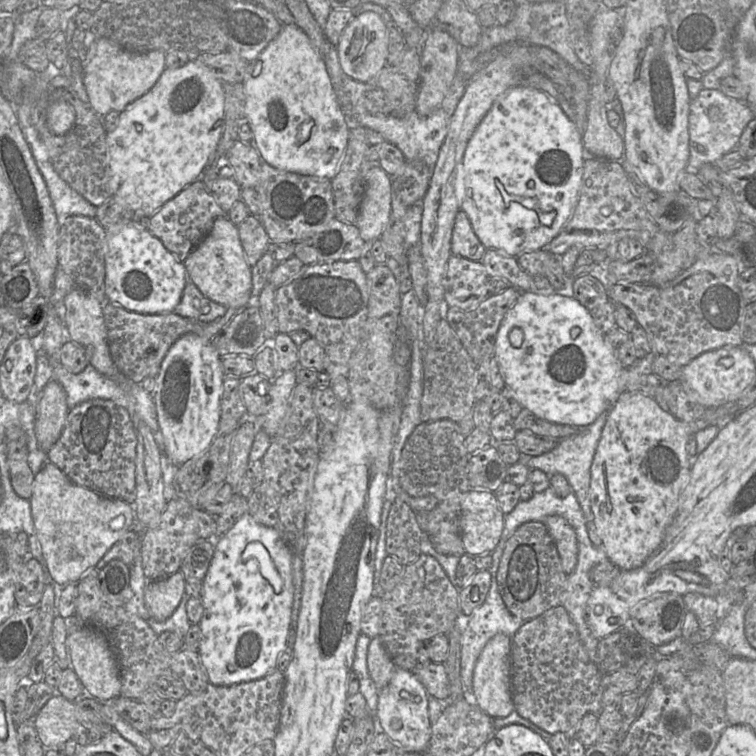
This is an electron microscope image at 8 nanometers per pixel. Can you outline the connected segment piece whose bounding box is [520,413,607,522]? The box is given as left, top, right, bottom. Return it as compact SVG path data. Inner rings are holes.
M607 413L601 414L589 426L579 428L575 434L560 440L556 447L549 452L538 456L522 456L521 454L520 462L525 462L530 469L541 470L548 476L554 474L565 476L577 497L586 522L593 521L594 519L589 495L590 468L606 419Z

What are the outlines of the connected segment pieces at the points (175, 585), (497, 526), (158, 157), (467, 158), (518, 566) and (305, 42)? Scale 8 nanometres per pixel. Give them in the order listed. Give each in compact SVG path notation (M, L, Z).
M178 571L155 581L148 581L144 598L150 615L158 621L169 618L185 594L186 580Z
M470 489L460 504L459 528L465 552L471 556L491 554L496 548L504 527L505 514L501 511L494 492Z
M192 57L184 66L165 68L155 85L119 114L117 127L107 133L111 197L129 209L151 215L193 181L200 179L224 128L223 82Z
M517 85L499 96L469 139L455 179L455 193L460 210L468 216L472 228L483 246L515 258L525 252L544 249L561 232L575 208L585 161L583 151L582 136L575 124L565 115L558 103L551 103L548 100L544 91L529 85Z
M529 521L520 525L506 541L496 580L507 610L529 621L561 605L567 576L548 528L543 522Z
M283 25L259 56L249 62L242 81L246 96L245 118L262 158L276 169L332 180L337 174L350 133L323 56L299 27Z

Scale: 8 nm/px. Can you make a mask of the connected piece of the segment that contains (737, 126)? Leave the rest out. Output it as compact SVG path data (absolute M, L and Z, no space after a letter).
M703 88L690 102L689 160L686 171L697 174L702 165L714 164L734 150L745 127L754 118L755 115L747 102L727 96L719 90Z

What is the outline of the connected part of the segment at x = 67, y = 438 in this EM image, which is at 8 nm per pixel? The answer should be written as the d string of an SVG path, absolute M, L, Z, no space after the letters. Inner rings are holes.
M97 398L69 410L62 433L47 458L73 483L134 507L136 447L137 434L128 410L111 400Z

